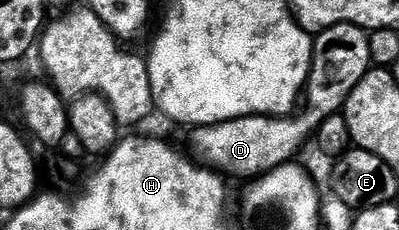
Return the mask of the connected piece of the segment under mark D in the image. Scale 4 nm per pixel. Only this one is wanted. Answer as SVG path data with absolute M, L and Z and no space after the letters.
M339 23L337 27L319 32L314 39L318 73L313 74L310 80L312 103L316 107L310 108L305 115L300 115L297 119L250 115L227 120L225 123L197 126L191 132L191 158L221 176L233 175L236 179L248 179L247 181L255 181L261 175L283 167L285 163L293 162L297 158L295 155L303 149L304 142L317 134L324 120L343 108L350 93L354 93L354 89L362 81L362 77L368 75L372 63L369 36L365 28L349 23Z

